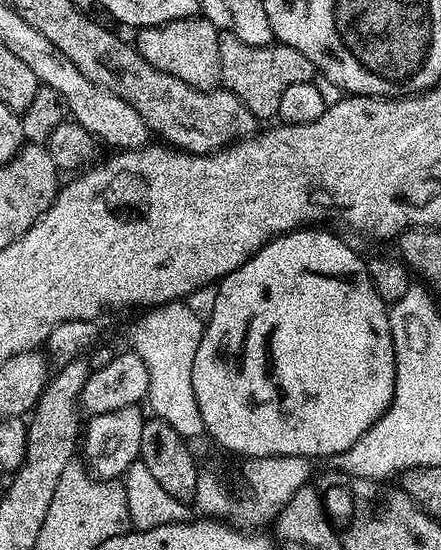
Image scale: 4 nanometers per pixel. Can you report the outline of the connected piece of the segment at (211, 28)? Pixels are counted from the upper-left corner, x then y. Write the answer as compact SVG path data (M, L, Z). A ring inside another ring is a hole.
M179 18L173 22L164 22L161 26L145 26L137 34L140 35L134 38L134 45L146 64L199 90L215 90L220 86L218 40L221 31L207 18Z

